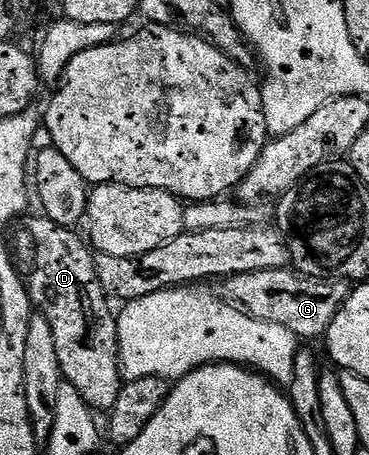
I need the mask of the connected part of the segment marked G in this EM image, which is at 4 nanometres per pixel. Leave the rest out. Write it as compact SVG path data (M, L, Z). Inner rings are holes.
M277 269L274 271L251 271L241 275L230 275L223 280L222 298L245 311L250 317L270 321L274 325L283 325L290 329L297 340L312 341L327 336L330 321L342 309L348 299L349 284L343 279L315 279L302 275L295 269Z

